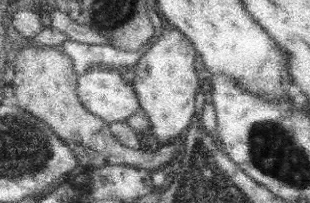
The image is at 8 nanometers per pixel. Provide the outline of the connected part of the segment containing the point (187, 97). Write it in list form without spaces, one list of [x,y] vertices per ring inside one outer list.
[[[163,19],[163,31],[157,41],[141,57],[135,67],[134,89],[138,91],[142,110],[151,121],[152,135],[163,145],[171,145],[173,140],[190,128],[197,110],[195,110],[195,94],[200,89],[197,78],[195,59],[198,51],[187,35],[178,27]]]

